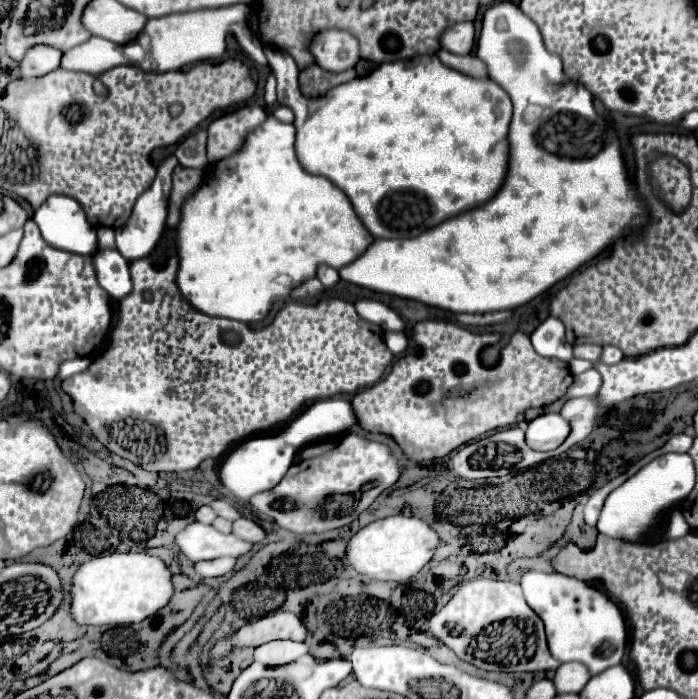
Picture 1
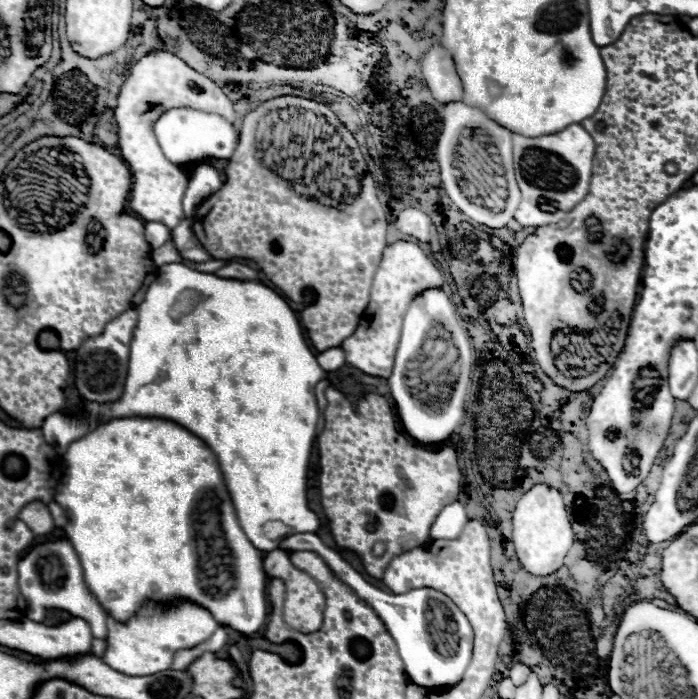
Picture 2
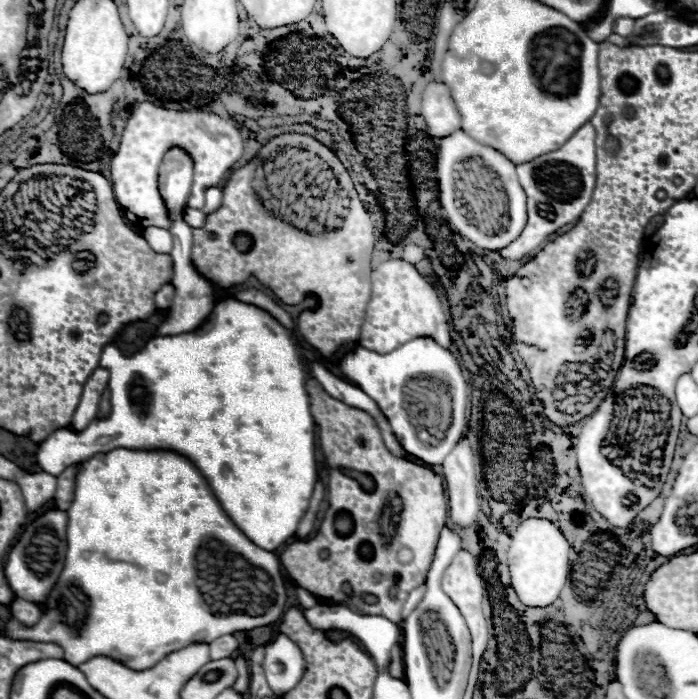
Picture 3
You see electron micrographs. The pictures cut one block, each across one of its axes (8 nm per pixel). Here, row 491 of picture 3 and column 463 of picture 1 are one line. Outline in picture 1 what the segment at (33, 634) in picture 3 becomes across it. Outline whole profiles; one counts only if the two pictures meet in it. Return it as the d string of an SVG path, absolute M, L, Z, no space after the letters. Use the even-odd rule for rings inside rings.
M264 46L264 54L266 54L268 64L270 64L270 68L272 68L272 72L278 80L278 88L276 88L278 104L290 106L296 114L296 120L294 120L294 126L296 126L296 156L298 156L302 168L310 174L324 176L330 182L334 182L350 198L350 202L354 206L354 212L358 214L362 224L368 226L368 230L370 230L370 234L374 234L374 238L414 238L414 236L422 234L424 230L432 228L434 224L440 224L442 220L446 220L450 216L456 216L458 212L464 212L464 210L470 210L478 204L484 204L502 186L502 180L506 176L506 132L508 132L508 124L510 124L510 118L512 118L512 100L506 94L506 90L502 86L498 86L496 82L476 80L476 78L460 74L458 70L450 70L436 56L416 56L412 60L384 62L374 72L370 72L368 76L354 78L346 84L340 84L340 86L328 90L324 96L306 98L298 88L298 66L296 66L296 62L286 52L278 52L278 48Z

